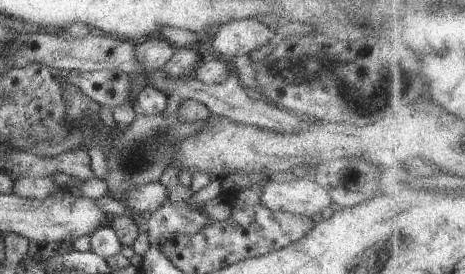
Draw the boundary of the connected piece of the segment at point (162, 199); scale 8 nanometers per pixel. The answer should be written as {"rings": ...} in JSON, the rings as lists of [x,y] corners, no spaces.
{"rings":[[[160,181],[128,189],[123,203],[130,209],[140,213],[150,213],[168,200],[167,188]]]}

